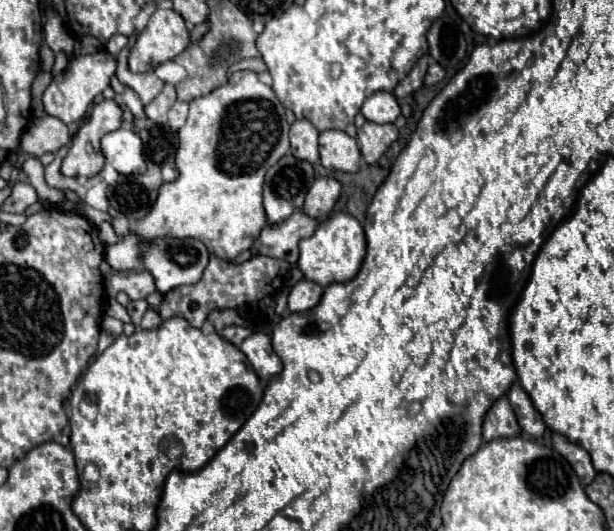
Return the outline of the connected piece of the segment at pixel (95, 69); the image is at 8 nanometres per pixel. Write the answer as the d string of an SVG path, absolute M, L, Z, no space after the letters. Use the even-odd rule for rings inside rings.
M99 51L95 55L79 55L73 57L69 61L69 65L51 81L51 85L45 89L43 95L43 105L45 105L45 113L51 117L61 119L63 123L73 123L79 121L87 109L89 103L101 95L101 91L109 85L111 75L115 73L115 59L109 51Z

